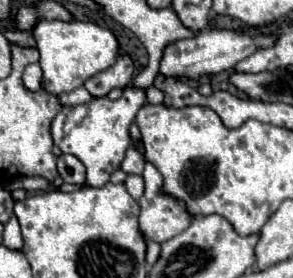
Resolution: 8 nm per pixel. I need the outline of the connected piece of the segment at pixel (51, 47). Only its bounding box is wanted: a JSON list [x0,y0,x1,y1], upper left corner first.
[33,20,119,94]

